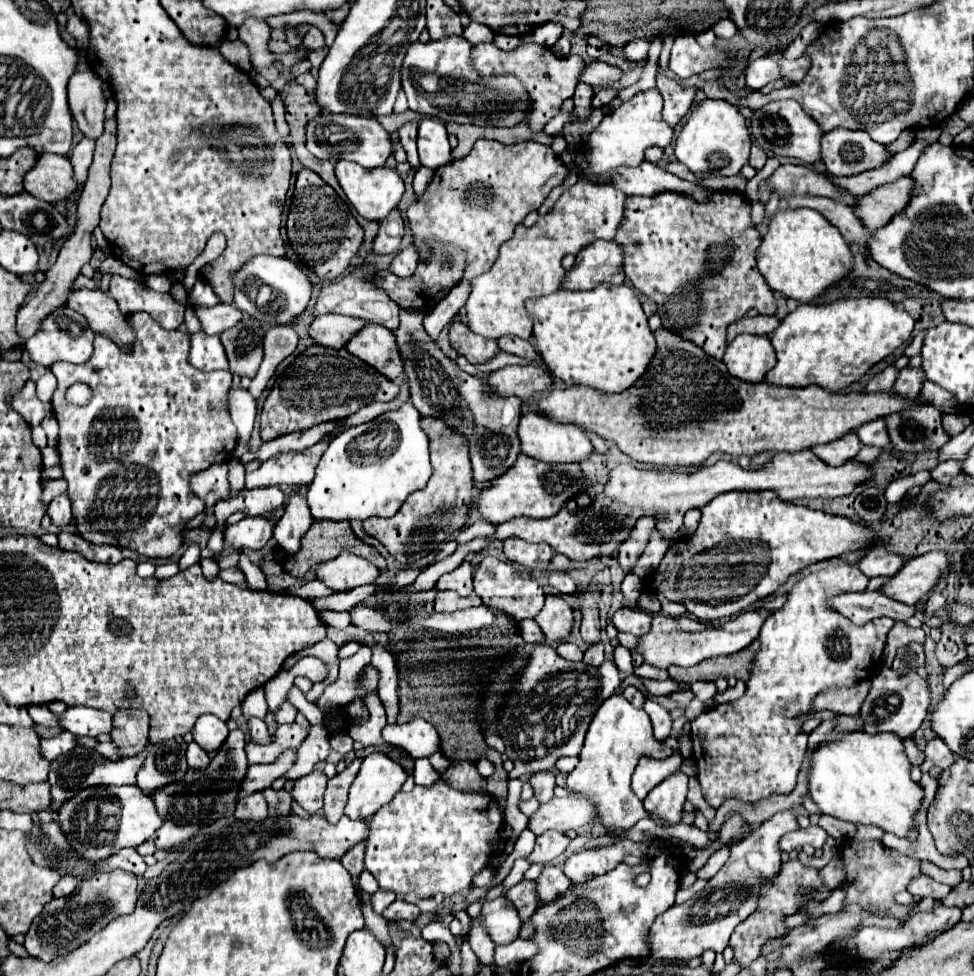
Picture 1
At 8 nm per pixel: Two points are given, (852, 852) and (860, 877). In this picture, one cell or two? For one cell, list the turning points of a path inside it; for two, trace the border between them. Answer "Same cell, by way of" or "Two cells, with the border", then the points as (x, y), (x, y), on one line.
Same cell, by way of (861, 876)

